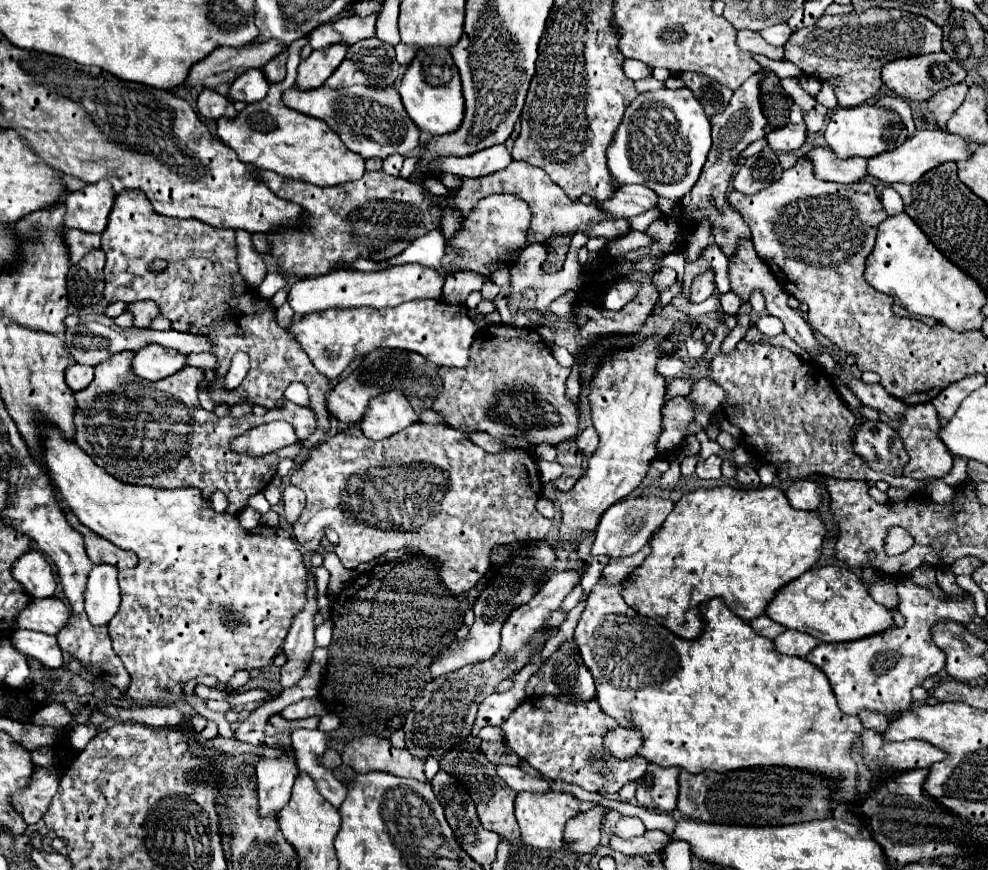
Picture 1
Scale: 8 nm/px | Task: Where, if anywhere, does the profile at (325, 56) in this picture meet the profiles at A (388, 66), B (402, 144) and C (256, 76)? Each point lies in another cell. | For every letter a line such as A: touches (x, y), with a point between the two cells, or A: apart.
A: touches (337, 66)
B: touches (308, 89)
C: apart

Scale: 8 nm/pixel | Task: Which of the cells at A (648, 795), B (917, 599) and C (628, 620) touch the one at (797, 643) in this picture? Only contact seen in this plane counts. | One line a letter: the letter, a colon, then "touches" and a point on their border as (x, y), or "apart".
A: apart
B: touches (810, 651)
C: touches (784, 653)

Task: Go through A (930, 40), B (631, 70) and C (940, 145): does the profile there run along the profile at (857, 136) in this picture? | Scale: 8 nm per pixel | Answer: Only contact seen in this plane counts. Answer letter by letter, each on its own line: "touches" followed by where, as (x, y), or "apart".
A: touches (856, 105)
B: apart
C: touches (889, 150)

